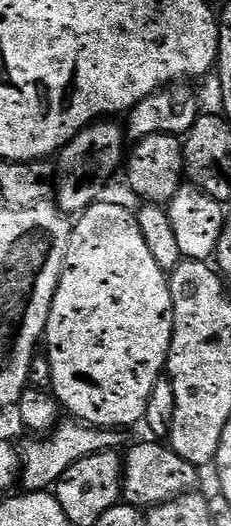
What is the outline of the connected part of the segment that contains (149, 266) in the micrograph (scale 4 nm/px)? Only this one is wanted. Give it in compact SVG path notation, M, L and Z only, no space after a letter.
M98 200L96 205L86 209L76 218L73 226L73 234L67 247L67 255L63 263L63 271L59 279L59 287L55 293L55 299L51 303L51 315L47 319L44 348L47 350L49 366L51 367L52 396L61 402L61 408L70 418L84 424L92 425L106 431L125 431L128 425L144 422L147 403L151 399L151 391L155 391L155 383L162 380L169 360L169 348L171 347L171 335L173 334L173 304L171 303L171 291L169 290L169 278L167 273L160 269L155 258L151 255L147 242L140 231L138 214L132 209L124 209L113 201Z

